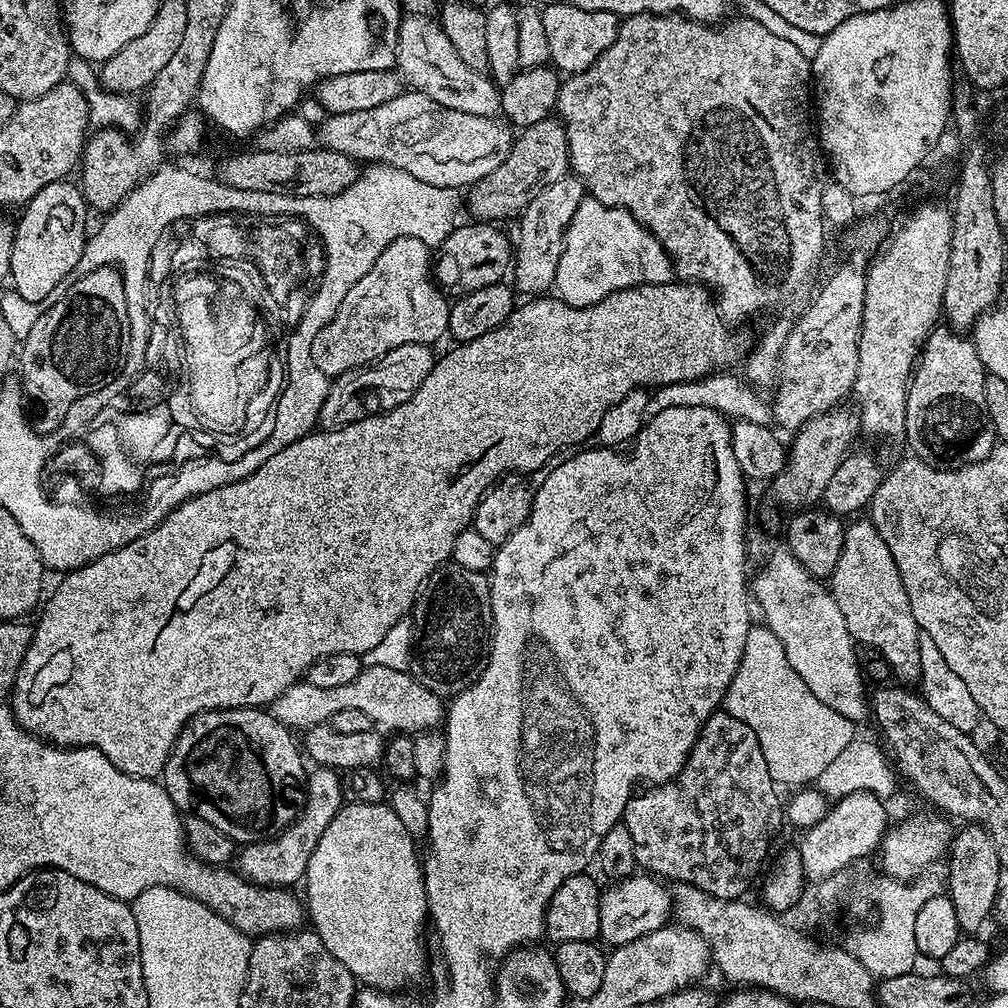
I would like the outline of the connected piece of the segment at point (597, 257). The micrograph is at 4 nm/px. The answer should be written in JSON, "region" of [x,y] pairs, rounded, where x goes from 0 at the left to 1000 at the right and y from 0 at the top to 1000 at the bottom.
{"region":[[[586,196],[579,197],[573,208],[569,208],[569,216],[565,216],[563,225],[560,228],[560,243],[554,256],[550,290],[555,297],[561,298],[570,306],[584,306],[587,302],[597,300],[597,296],[619,286],[631,286],[635,282],[665,282],[668,278],[666,254],[648,236],[646,230],[638,222],[633,221],[622,208],[606,206]]]}

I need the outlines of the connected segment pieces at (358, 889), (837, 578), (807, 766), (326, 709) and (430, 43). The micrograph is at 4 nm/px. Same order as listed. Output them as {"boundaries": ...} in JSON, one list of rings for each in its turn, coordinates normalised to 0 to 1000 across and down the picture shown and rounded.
{"boundaries":[[[[345,796],[335,804],[335,808],[331,808],[315,839],[312,839],[312,847],[308,847],[300,874],[300,889],[304,894],[309,924],[358,977],[375,980],[378,984],[392,985],[404,981],[401,979],[421,964],[421,937],[417,928],[427,910],[419,849],[413,846],[413,841],[414,834],[403,827],[399,812],[395,812],[393,805],[384,797]]],[[[864,515],[848,516],[837,525],[835,554],[831,554],[831,562],[827,562],[823,572],[825,592],[831,597],[831,605],[835,605],[835,613],[839,613],[839,621],[850,640],[870,643],[875,653],[883,657],[886,672],[890,676],[912,676],[914,625],[903,605],[903,593],[899,593],[899,581],[895,581],[891,558],[887,558],[883,542],[879,542]]],[[[761,621],[753,622],[742,624],[736,657],[718,689],[716,702],[752,728],[752,740],[756,740],[764,772],[771,780],[802,780],[843,738],[847,718],[804,688],[804,681],[784,661],[773,633]]],[[[373,660],[358,662],[355,673],[340,681],[312,681],[305,677],[293,679],[268,699],[270,711],[288,724],[305,724],[313,718],[324,718],[338,704],[359,704],[370,719],[378,723],[391,722],[389,724],[394,727],[404,728],[436,723],[442,710],[441,695],[432,690],[408,666]]],[[[406,13],[397,22],[393,43],[393,67],[402,82],[413,91],[423,93],[443,108],[474,116],[493,116],[497,110],[495,86],[480,71],[468,69],[451,53],[436,21],[425,16]]]]}

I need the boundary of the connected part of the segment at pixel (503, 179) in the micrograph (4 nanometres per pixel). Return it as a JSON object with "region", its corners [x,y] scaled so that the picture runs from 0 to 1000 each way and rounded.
{"region":[[[545,117],[530,121],[530,125],[515,128],[509,138],[506,153],[498,165],[486,169],[482,177],[467,184],[462,190],[462,210],[472,220],[500,220],[503,214],[515,215],[521,204],[542,185],[554,181],[554,177],[564,174],[563,142],[562,129],[555,118]]]}

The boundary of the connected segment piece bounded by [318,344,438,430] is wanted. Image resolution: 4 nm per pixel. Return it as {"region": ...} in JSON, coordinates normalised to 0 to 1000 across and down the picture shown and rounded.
{"region":[[[404,341],[403,343],[395,343],[391,347],[387,347],[376,357],[370,357],[360,365],[353,365],[350,369],[340,369],[339,372],[332,374],[326,380],[325,390],[323,391],[323,399],[319,399],[319,407],[315,418],[316,424],[321,427],[337,425],[340,421],[346,420],[345,413],[345,393],[357,393],[360,389],[369,388],[375,396],[381,400],[382,406],[394,405],[400,397],[409,394],[409,389],[415,387],[415,383],[419,383],[419,379],[423,375],[423,371],[427,371],[427,367],[433,362],[435,356],[434,350],[429,350],[430,346],[424,341]]]}

